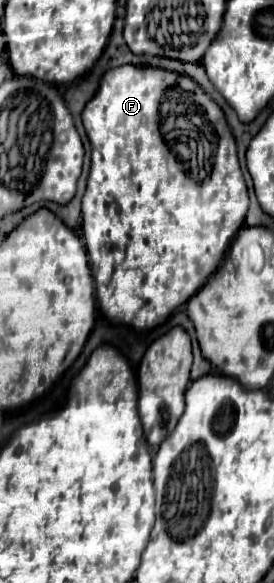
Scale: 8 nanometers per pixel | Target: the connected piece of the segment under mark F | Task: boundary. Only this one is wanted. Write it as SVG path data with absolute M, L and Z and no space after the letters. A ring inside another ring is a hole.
M121 65L121 67L111 69L103 75L99 91L95 93L95 97L83 109L83 125L85 125L87 137L91 141L93 153L91 153L91 173L89 173L89 179L87 179L87 191L83 195L83 225L81 225L81 231L83 231L87 255L89 255L91 273L95 277L99 309L109 321L131 325L137 331L151 331L151 329L159 327L165 319L169 319L177 307L187 303L207 283L207 279L221 265L221 261L223 261L223 257L225 257L225 253L231 245L231 239L235 239L237 231L243 227L249 197L247 197L247 187L245 187L243 173L241 173L241 167L239 167L239 161L237 161L235 139L229 131L229 125L227 125L225 115L219 109L219 105L193 79L177 75L177 73L169 73L165 69L135 67L135 65Z

